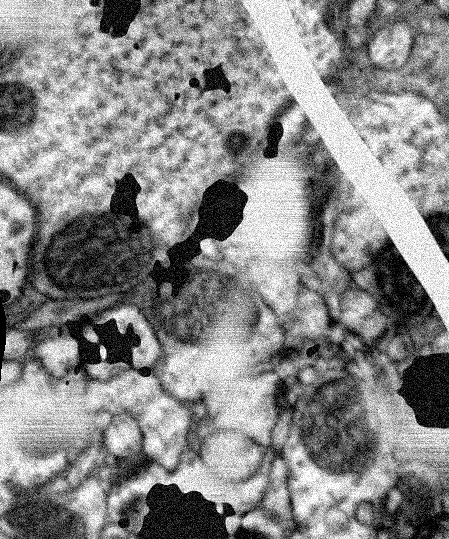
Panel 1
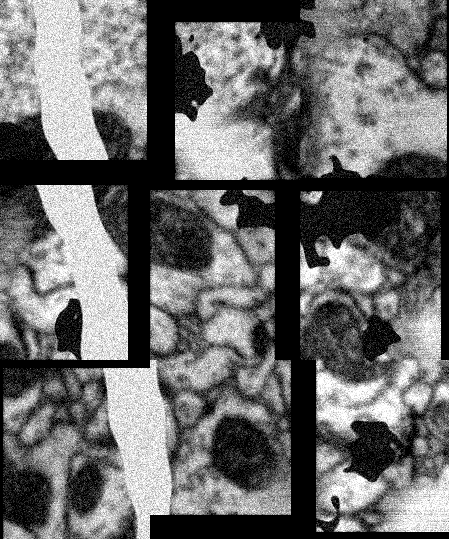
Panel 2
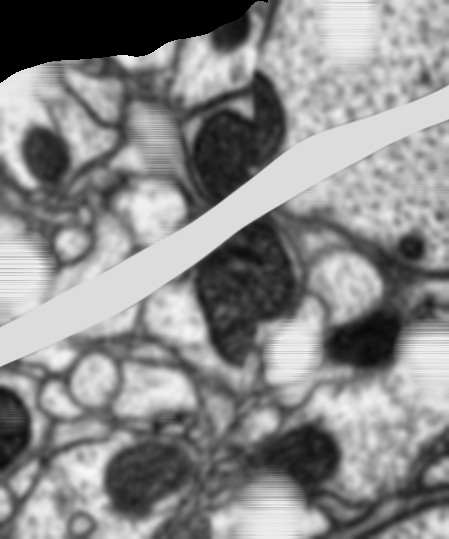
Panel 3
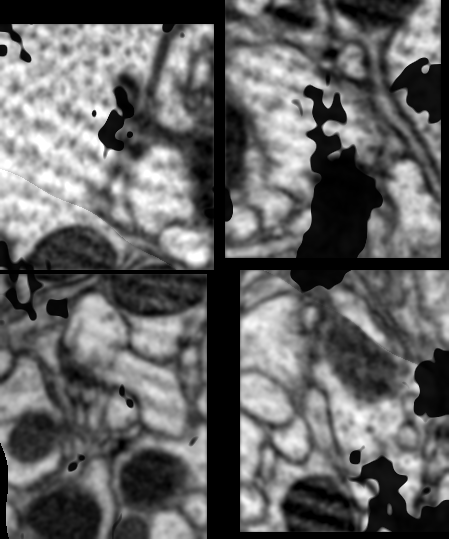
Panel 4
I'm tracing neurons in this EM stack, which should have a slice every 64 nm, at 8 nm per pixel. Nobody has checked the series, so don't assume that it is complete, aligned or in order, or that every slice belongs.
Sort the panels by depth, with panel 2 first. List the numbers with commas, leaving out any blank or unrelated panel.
2, 1, 3, 4

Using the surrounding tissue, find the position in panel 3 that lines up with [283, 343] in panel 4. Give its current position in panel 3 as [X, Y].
[146, 408]

